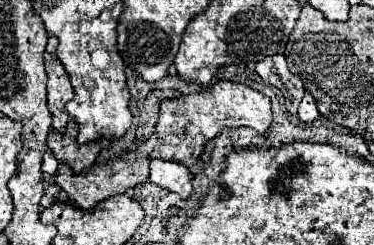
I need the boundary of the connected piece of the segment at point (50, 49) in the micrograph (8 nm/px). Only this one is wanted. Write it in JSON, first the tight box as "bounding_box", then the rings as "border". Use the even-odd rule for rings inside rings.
{"bounding_box":[44,37,72,125],"border":[[[50,37],[46,45],[46,55],[44,55],[44,65],[48,73],[48,105],[50,113],[54,117],[54,125],[60,125],[60,119],[64,119],[64,105],[72,99],[72,85],[66,69],[56,57],[56,47],[58,39]]]}

